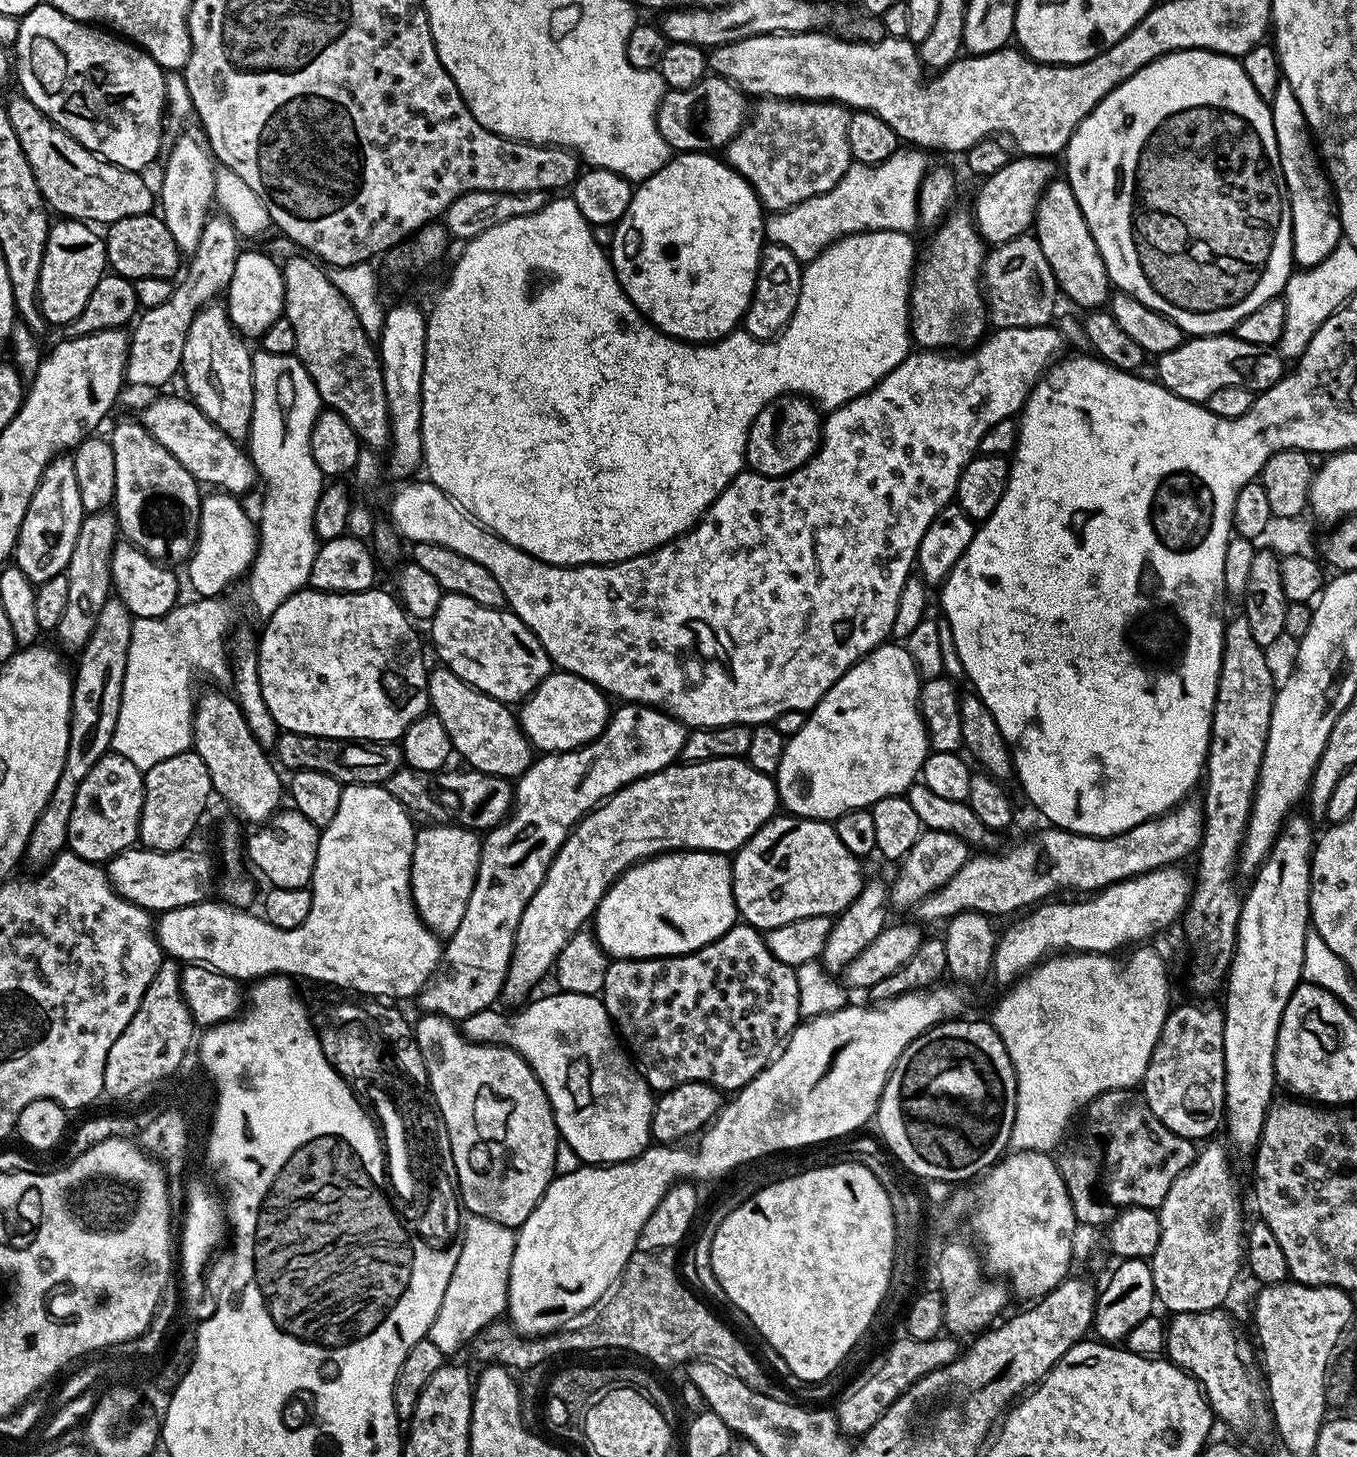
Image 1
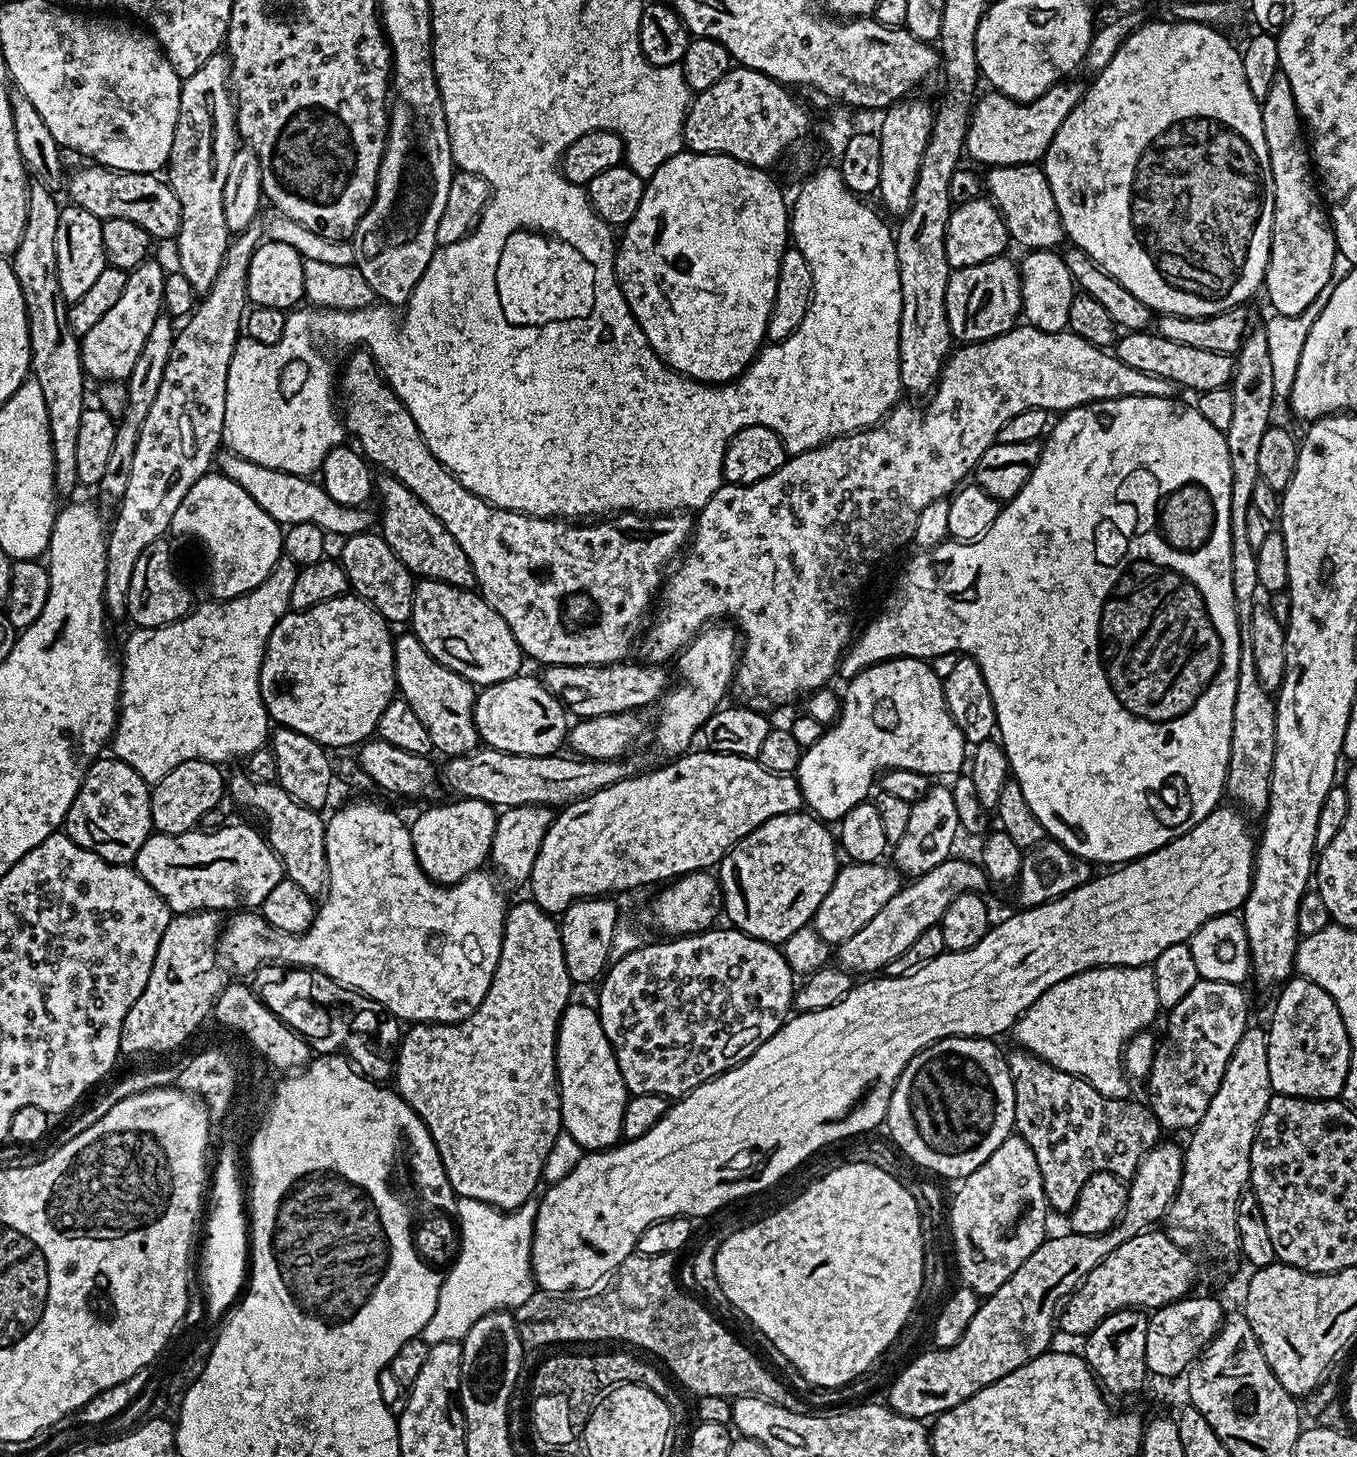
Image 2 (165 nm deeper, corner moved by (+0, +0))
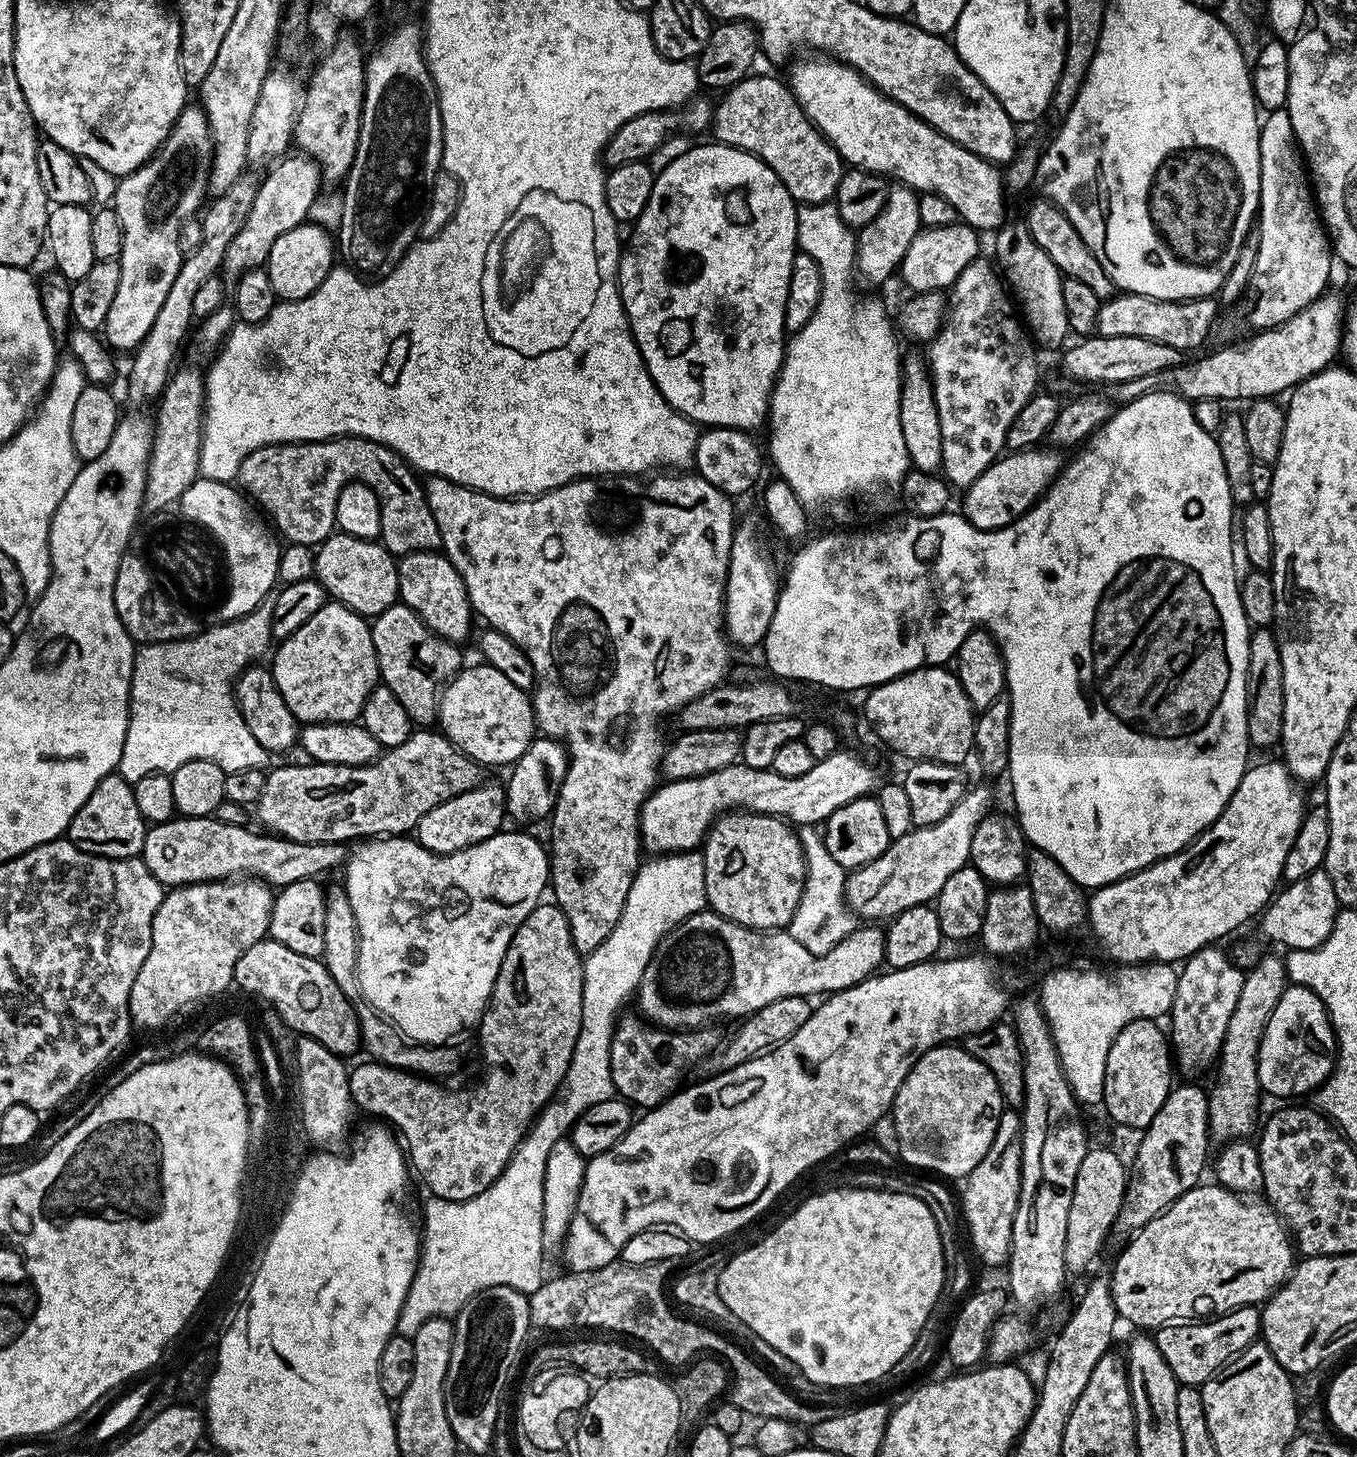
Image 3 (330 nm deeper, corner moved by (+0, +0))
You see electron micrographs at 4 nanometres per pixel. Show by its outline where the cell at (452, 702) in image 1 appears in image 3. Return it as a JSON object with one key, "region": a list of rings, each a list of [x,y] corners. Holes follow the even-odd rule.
{"region":[[[402,602],[391,604],[371,621],[371,626],[383,687],[394,690],[394,698],[406,706],[406,714],[410,714],[413,725],[435,725],[442,689],[466,664],[463,654],[456,649],[459,647],[453,641],[442,639],[437,632],[431,632],[420,615]]]}

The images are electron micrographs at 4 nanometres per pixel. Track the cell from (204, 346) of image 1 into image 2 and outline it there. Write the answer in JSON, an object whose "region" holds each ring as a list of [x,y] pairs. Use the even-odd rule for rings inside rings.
{"region":[[[217,54],[181,83],[178,122],[174,126],[174,142],[170,146],[166,165],[167,182],[174,194],[178,194],[178,206],[182,206],[182,222],[174,238],[176,260],[180,263],[177,264],[178,270],[186,274],[192,291],[197,294],[210,290],[214,278],[218,278],[218,270],[222,270],[222,258],[226,258],[230,233],[226,226],[226,213],[222,210],[222,198],[226,174],[230,174],[230,162],[234,162],[237,147],[236,106],[230,91],[230,61],[227,55]]]}

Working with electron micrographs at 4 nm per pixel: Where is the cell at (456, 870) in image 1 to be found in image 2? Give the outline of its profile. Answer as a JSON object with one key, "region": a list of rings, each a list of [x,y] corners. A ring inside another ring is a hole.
{"region":[[[453,799],[453,804],[440,804],[437,808],[428,808],[416,821],[411,821],[412,845],[414,854],[422,870],[434,884],[458,884],[472,872],[481,871],[489,863],[492,855],[492,839],[496,829],[498,812],[495,807],[481,800]]]}

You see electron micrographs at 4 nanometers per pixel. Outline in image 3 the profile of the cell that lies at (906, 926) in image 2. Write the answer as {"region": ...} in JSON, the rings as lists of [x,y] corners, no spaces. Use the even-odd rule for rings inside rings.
{"region":[[[711,910],[688,916],[661,938],[656,953],[646,966],[638,989],[641,1008],[639,1011],[651,1023],[661,1028],[691,1030],[711,1025],[716,1022],[712,1020],[718,1019],[719,1016],[750,1016],[762,1010],[762,1006],[778,1002],[778,998],[816,998],[819,992],[841,992],[844,988],[868,979],[884,964],[885,929],[880,926],[864,927],[868,928],[853,927],[849,936],[844,936],[837,944],[817,954],[802,946],[802,942],[798,942],[798,938],[794,938],[787,930],[747,928]]]}

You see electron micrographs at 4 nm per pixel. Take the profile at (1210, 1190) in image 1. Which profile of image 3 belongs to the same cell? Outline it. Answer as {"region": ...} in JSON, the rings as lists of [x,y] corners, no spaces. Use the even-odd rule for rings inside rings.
{"region":[[[1261,955],[1259,960],[1247,969],[1244,981],[1242,982],[1242,994],[1238,998],[1238,1006],[1234,1006],[1234,1015],[1226,1026],[1226,1038],[1222,1042],[1218,1069],[1220,1073],[1216,1076],[1216,1089],[1211,1089],[1208,1098],[1208,1134],[1213,1141],[1219,1142],[1237,1141],[1247,1137],[1247,1132],[1256,1124],[1256,1103],[1262,1097],[1260,1079],[1258,1078],[1258,1054],[1260,1043],[1266,1030],[1266,1022],[1270,1022],[1270,1014],[1274,1014],[1274,1006],[1282,998],[1284,989],[1289,987],[1288,965],[1285,957]]]}

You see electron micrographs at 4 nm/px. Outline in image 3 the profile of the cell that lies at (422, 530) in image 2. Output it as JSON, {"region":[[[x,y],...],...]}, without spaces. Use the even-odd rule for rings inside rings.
{"region":[[[338,436],[335,440],[311,440],[308,444],[271,444],[250,453],[238,466],[238,472],[240,472],[239,487],[252,500],[254,498],[261,504],[256,503],[266,513],[275,531],[288,544],[309,546],[323,544],[329,536],[333,535],[336,528],[338,494],[342,494],[344,487],[352,481],[360,480],[366,486],[373,488],[380,498],[382,543],[393,556],[399,558],[409,556],[411,552],[435,552],[441,547],[438,522],[424,497],[424,484],[416,481],[417,473],[413,471],[408,461],[384,444],[373,444],[361,436]]]}

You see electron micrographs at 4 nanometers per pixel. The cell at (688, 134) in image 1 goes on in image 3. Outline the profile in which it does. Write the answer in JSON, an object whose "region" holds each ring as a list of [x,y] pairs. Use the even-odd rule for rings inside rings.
{"region":[[[749,74],[714,104],[711,135],[719,143],[740,148],[759,158],[786,186],[792,199],[801,205],[827,204],[836,195],[846,165],[832,143],[810,122],[802,106],[792,97],[783,79]]]}

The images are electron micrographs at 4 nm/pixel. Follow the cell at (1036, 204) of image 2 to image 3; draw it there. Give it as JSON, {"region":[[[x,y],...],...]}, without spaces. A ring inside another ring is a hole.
{"region":[[[808,54],[805,60],[800,60],[792,68],[792,73],[786,76],[786,83],[792,89],[792,97],[802,106],[804,113],[810,118],[810,122],[819,130],[822,135],[832,143],[836,153],[840,155],[840,159],[844,161],[845,165],[854,168],[865,168],[867,172],[877,172],[878,175],[885,178],[891,178],[893,181],[906,185],[906,187],[915,190],[917,193],[923,194],[926,192],[933,192],[942,198],[946,198],[946,202],[950,202],[950,206],[954,206],[957,217],[963,223],[969,224],[971,228],[979,230],[981,233],[989,234],[995,233],[997,229],[1005,223],[1004,218],[1004,196],[1006,197],[1006,185],[1001,169],[993,164],[991,160],[984,160],[978,154],[974,154],[970,150],[966,150],[962,146],[958,146],[958,142],[954,142],[950,138],[946,138],[941,134],[937,128],[931,128],[928,123],[922,118],[918,118],[910,110],[906,110],[898,102],[894,102],[888,96],[883,96],[872,84],[869,84],[859,72],[853,70],[850,65],[843,64],[841,60],[834,60],[824,54]]]}

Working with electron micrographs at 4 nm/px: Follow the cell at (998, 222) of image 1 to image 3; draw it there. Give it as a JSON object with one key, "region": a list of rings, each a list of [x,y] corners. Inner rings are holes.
{"region":[[[963,222],[924,228],[914,238],[914,242],[910,242],[910,250],[906,250],[898,269],[899,279],[904,279],[912,287],[913,293],[951,289],[962,270],[966,270],[966,266],[970,266],[970,262],[974,262],[981,255],[980,239],[981,233]]]}

